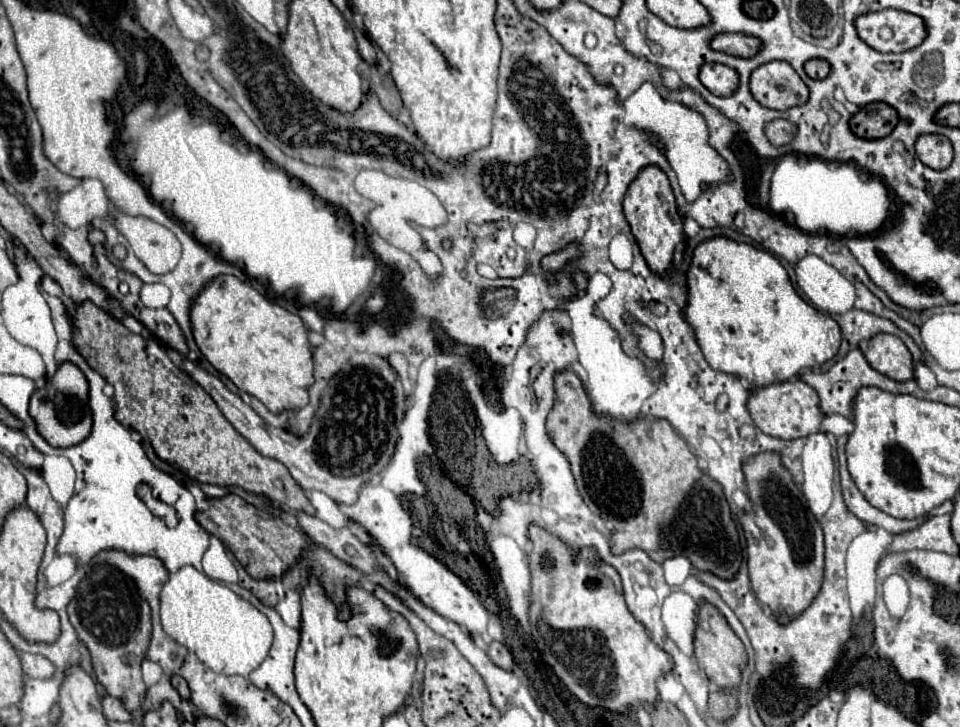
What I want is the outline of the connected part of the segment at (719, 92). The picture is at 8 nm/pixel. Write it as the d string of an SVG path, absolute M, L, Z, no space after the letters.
M703 64L699 78L715 96L731 96L739 86L739 74L723 64Z

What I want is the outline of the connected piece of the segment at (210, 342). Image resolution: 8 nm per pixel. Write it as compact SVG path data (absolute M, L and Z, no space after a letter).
M221 274L207 282L203 290L199 290L199 294L191 302L189 316L193 338L201 354L239 390L259 398L271 412L281 412L285 408L297 410L307 404L307 386L313 384L313 360L311 344L307 340L307 328L297 314L291 314L279 304L269 302L251 284L239 280L237 276Z

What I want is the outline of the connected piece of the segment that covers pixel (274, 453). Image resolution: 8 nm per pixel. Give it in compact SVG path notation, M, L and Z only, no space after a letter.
M187 358L183 366L185 372L215 400L233 428L247 438L259 454L285 464L301 488L321 490L337 504L355 504L359 488L367 482L369 472L381 472L393 456L395 430L405 412L405 392L399 374L387 362L375 366L351 366L349 370L335 374L321 396L321 404L309 432L291 440L275 434L275 430L265 424L237 394L229 392L217 376L207 374Z

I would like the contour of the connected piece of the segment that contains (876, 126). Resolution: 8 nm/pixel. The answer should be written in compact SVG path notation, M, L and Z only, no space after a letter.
M873 102L863 106L851 118L849 126L855 136L875 140L875 138L885 138L887 134L891 134L897 122L899 122L899 114L895 108L891 108L885 102Z

